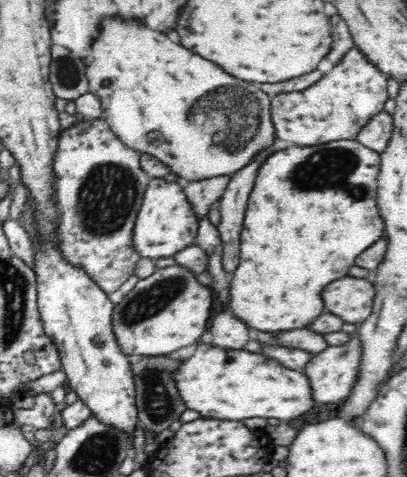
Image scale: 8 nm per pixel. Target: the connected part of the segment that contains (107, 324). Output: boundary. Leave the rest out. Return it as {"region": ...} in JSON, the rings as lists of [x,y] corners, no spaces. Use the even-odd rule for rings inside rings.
{"region":[[[47,243],[45,247],[39,247],[39,250],[41,251],[36,251],[37,263],[35,263],[34,270],[37,292],[39,292],[38,310],[46,334],[53,340],[63,360],[68,390],[73,389],[80,399],[86,401],[92,413],[98,416],[99,421],[132,433],[138,423],[137,407],[135,407],[135,380],[133,380],[130,362],[127,361],[115,337],[112,315],[116,305],[95,283],[92,283],[91,279],[87,278],[87,274],[74,269],[61,256],[61,253],[54,249],[54,243]]]}

